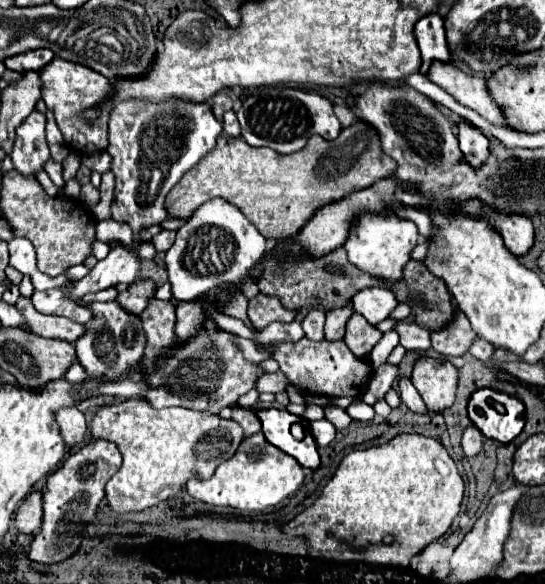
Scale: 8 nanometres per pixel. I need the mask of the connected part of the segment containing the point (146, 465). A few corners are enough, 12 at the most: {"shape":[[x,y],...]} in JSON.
{"shape":[[140,398],[100,406],[92,438],[124,458],[114,512],[208,480],[244,438],[234,420]]}

